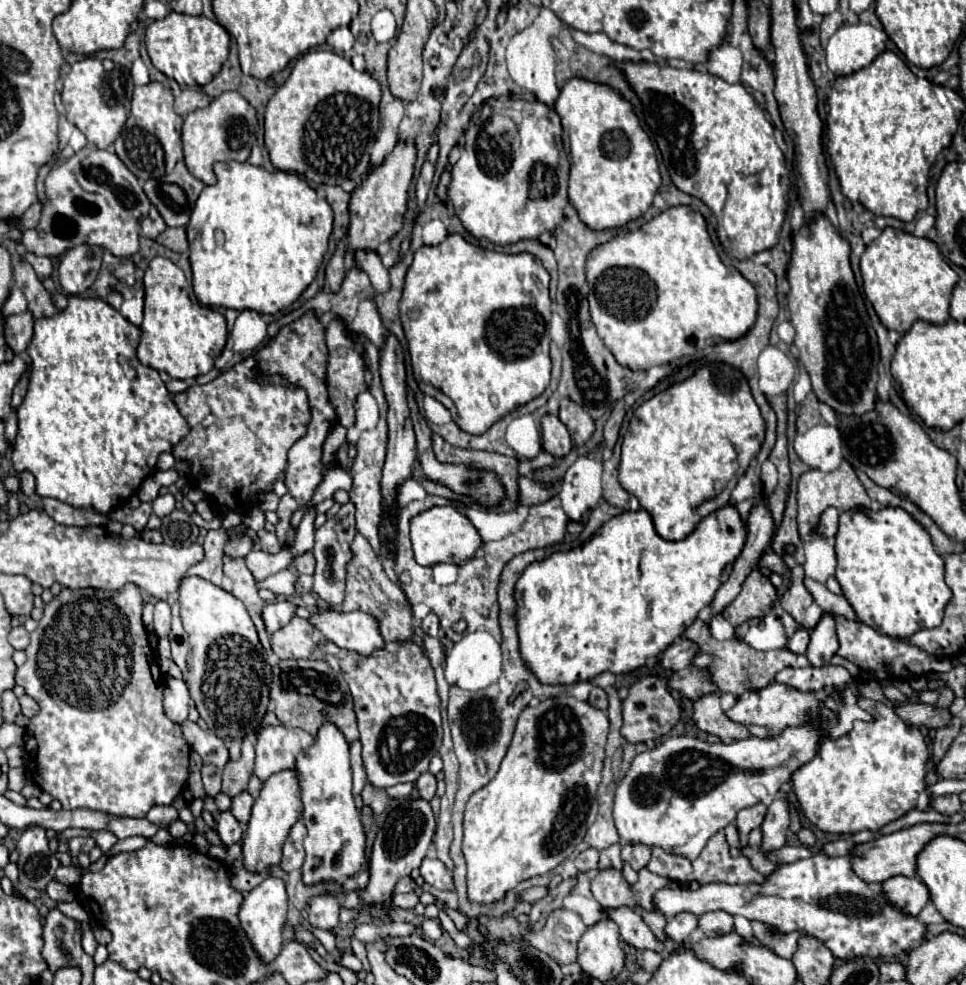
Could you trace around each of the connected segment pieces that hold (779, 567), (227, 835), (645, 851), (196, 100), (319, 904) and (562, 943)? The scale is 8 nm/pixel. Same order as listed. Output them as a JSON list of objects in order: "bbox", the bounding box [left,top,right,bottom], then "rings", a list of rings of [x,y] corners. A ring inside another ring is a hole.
[{"bbox":[759,552,783,574],"rings":[[[765,552],[761,556],[761,560],[759,560],[759,566],[765,566],[765,568],[769,568],[773,572],[783,574],[783,562],[781,562],[781,558],[775,552]]]},{"bbox":[217,810,243,846],"rings":[[[229,810],[221,812],[219,822],[217,822],[217,832],[219,832],[219,836],[221,836],[221,840],[223,840],[225,846],[237,844],[241,840],[241,836],[243,836],[241,824],[235,820],[235,816]]]},{"bbox":[621,844,651,870],"rings":[[[623,844],[621,856],[633,866],[633,870],[641,870],[651,858],[651,848],[645,844]]]},{"bbox":[174,88,209,116],"rings":[[[197,88],[181,90],[181,94],[174,99],[174,109],[181,116],[185,116],[193,110],[205,108],[207,104],[209,104],[209,96]]]},{"bbox":[309,892,339,930],"rings":[[[323,892],[319,896],[313,896],[309,902],[309,922],[317,928],[331,930],[339,922],[339,898],[331,892]]]},{"bbox":[529,908,587,964],"rings":[[[559,908],[547,918],[539,932],[529,934],[529,944],[549,954],[559,964],[571,964],[577,960],[577,942],[585,930],[587,926],[581,922],[579,914]]]}]

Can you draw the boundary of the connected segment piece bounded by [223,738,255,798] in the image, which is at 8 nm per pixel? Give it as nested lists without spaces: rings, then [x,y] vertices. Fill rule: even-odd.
[[[245,738],[241,744],[241,756],[237,760],[229,760],[223,772],[223,792],[231,798],[243,790],[247,790],[249,776],[253,774],[253,744]]]

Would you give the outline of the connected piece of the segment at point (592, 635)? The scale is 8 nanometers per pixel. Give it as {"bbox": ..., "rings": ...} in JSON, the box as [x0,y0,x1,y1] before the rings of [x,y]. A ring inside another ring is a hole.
{"bbox":[515,504,747,686],"rings":[[[729,504],[729,506],[723,506],[715,512],[711,512],[709,516],[705,516],[699,526],[683,540],[679,542],[669,542],[669,540],[663,540],[657,532],[655,532],[655,526],[653,526],[653,520],[649,516],[647,510],[637,510],[637,512],[623,512],[619,516],[613,516],[609,522],[605,522],[601,526],[601,530],[591,538],[587,540],[585,544],[577,546],[577,548],[571,548],[571,550],[565,550],[565,552],[553,552],[551,556],[547,556],[545,560],[539,560],[539,562],[531,562],[523,574],[519,576],[515,588],[519,588],[519,602],[517,602],[517,612],[515,612],[515,618],[517,618],[517,634],[519,634],[519,650],[521,650],[521,658],[523,662],[527,664],[527,668],[537,676],[537,680],[541,684],[553,684],[553,686],[569,686],[569,684],[577,684],[577,682],[583,682],[583,680],[593,680],[597,674],[601,672],[613,672],[613,674],[625,674],[625,672],[631,672],[631,670],[637,670],[641,666],[645,666],[645,662],[649,658],[655,658],[659,656],[667,646],[671,646],[683,632],[685,628],[697,618],[699,610],[709,604],[717,592],[717,588],[725,582],[727,578],[727,566],[731,566],[731,562],[739,556],[743,544],[745,544],[745,536],[747,536],[747,528],[745,524],[741,522],[741,518],[737,516],[737,510]]]}

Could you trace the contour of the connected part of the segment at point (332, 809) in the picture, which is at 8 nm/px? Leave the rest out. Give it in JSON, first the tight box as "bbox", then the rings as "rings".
{"bbox":[295,722,365,884],"rings":[[[323,722],[313,736],[315,742],[301,750],[297,756],[295,770],[299,774],[299,790],[301,790],[301,802],[303,802],[303,814],[301,820],[307,826],[307,836],[305,836],[305,864],[301,868],[303,872],[303,882],[305,884],[315,884],[315,882],[335,882],[343,876],[353,876],[359,866],[365,860],[365,832],[361,824],[361,814],[357,812],[357,806],[353,802],[353,792],[351,792],[351,764],[349,764],[349,742],[345,734],[337,728],[333,722]]]}

